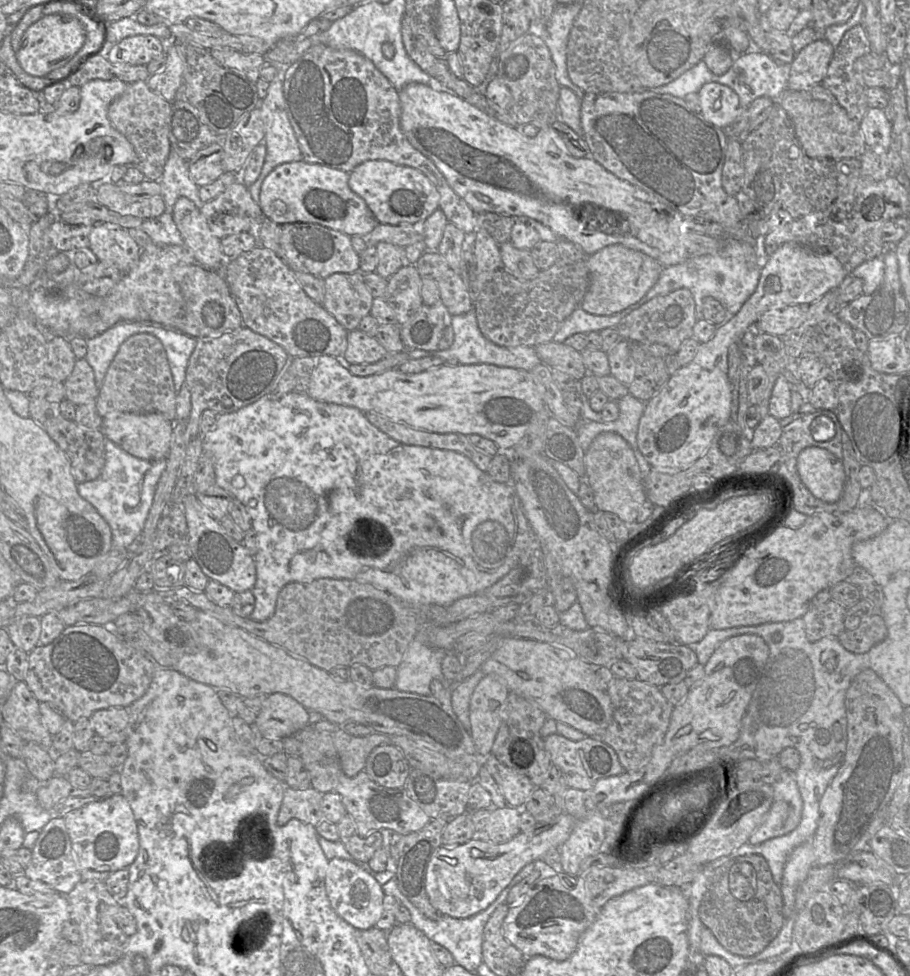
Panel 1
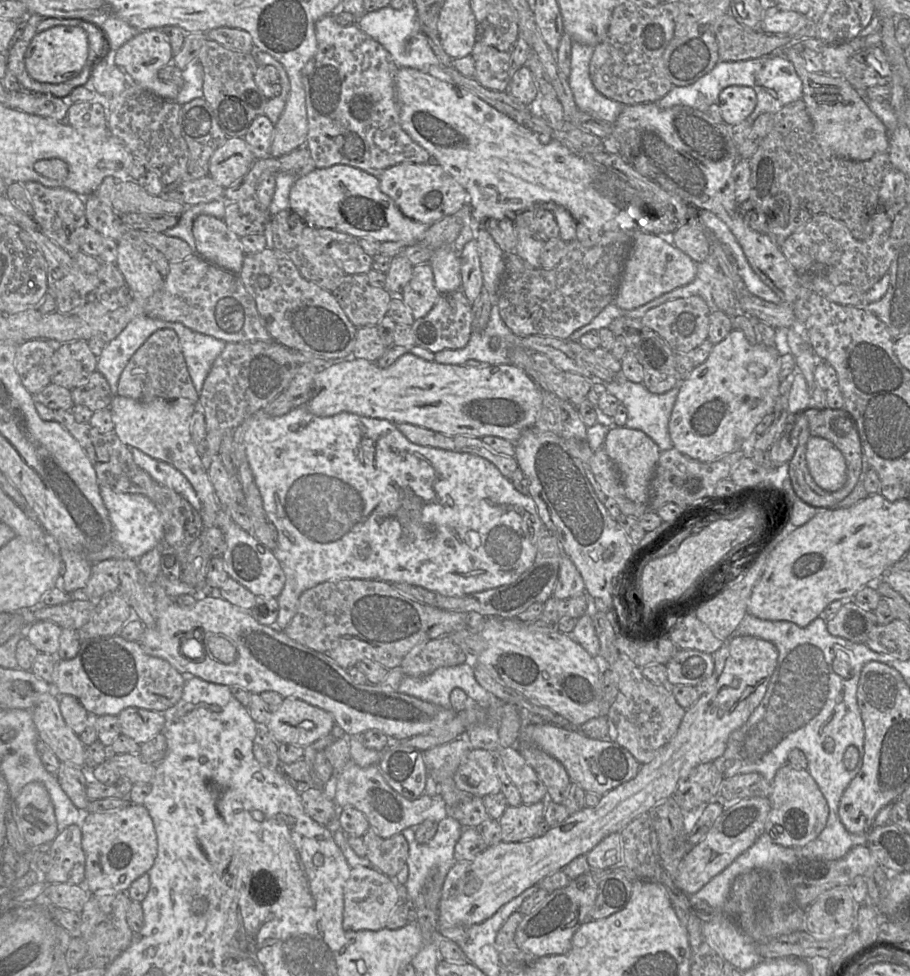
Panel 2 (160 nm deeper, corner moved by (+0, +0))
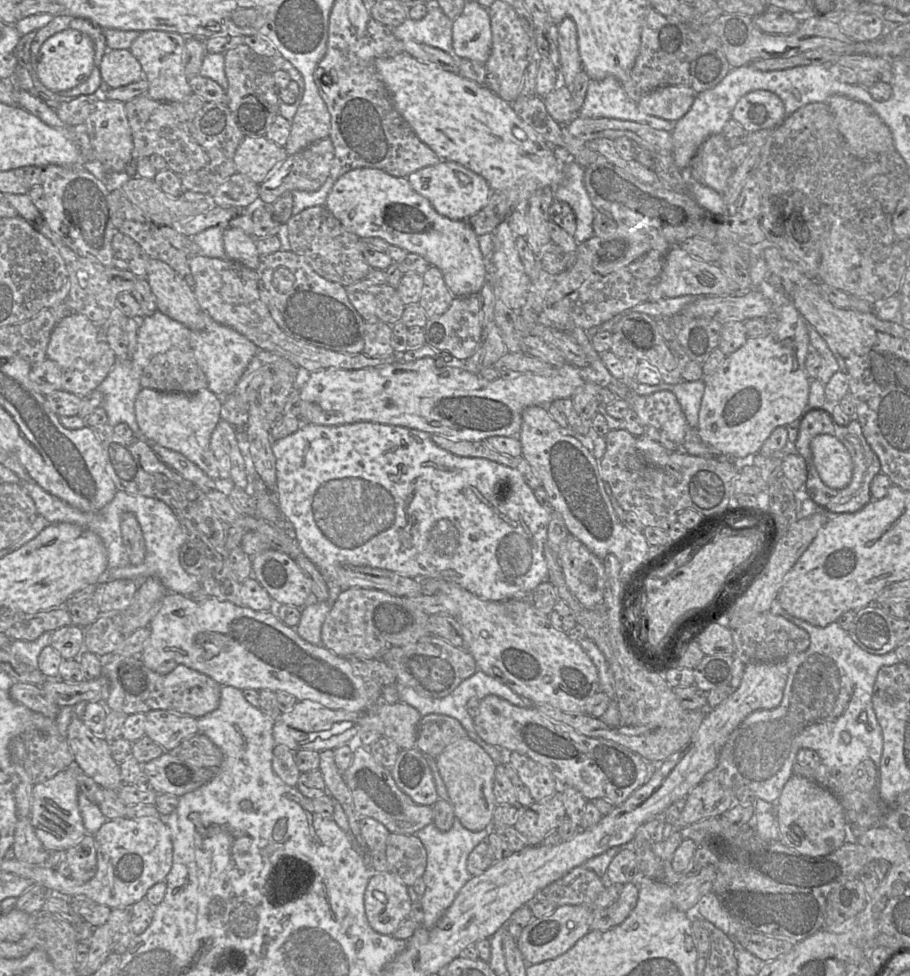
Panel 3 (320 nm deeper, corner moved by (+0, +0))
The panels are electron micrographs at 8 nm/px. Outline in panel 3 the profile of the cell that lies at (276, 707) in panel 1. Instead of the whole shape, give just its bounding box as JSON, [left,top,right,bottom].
[273,700,422,752]

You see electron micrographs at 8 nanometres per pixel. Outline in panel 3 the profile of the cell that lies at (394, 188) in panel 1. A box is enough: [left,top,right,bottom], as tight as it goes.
[407,161,492,220]

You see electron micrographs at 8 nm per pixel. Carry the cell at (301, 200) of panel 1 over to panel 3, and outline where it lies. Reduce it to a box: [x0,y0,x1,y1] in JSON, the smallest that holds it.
[324,168,488,297]

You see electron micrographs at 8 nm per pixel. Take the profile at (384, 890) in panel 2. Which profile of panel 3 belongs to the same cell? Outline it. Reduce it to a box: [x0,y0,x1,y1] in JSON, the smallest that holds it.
[364,871,412,935]

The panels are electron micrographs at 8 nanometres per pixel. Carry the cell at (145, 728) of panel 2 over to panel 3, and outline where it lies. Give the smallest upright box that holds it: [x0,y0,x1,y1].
[145,710,199,752]

